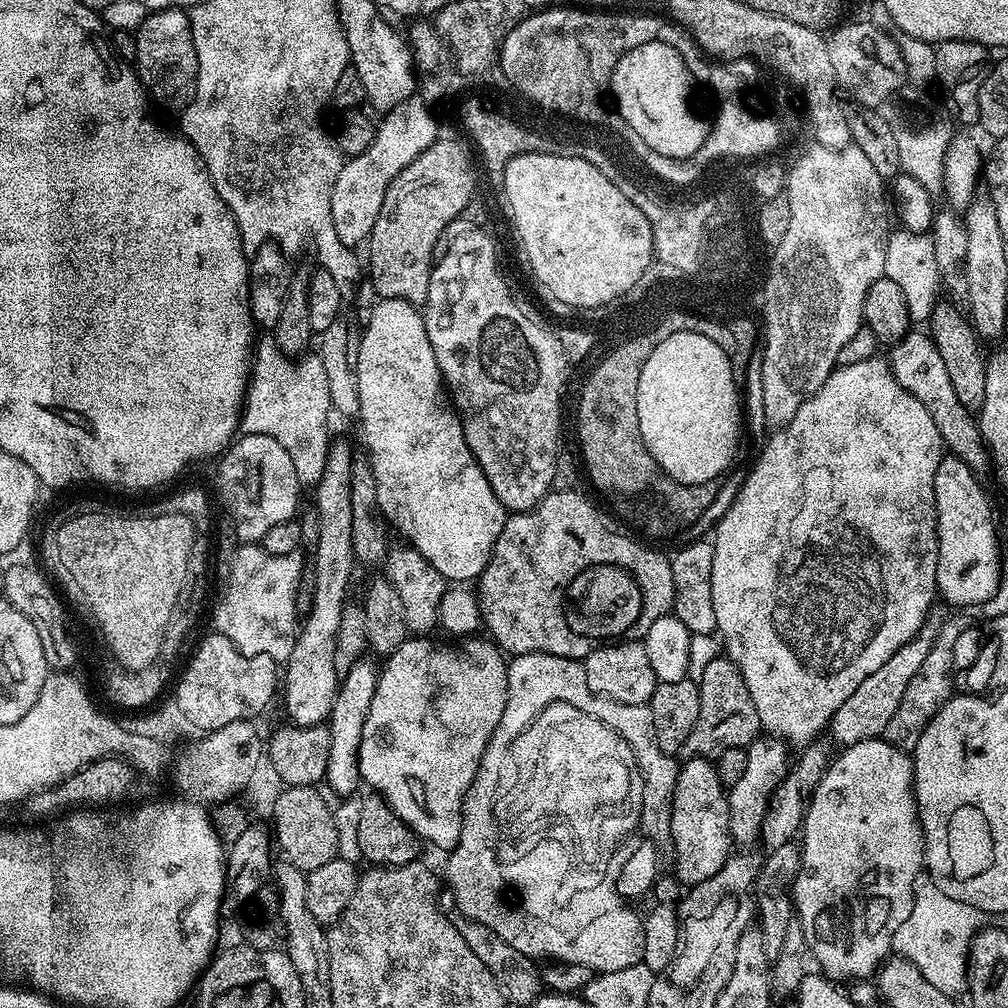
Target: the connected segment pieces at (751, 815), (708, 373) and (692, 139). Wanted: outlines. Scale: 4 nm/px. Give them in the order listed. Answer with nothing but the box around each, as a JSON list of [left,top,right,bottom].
[[727,738,790,845],[638,332,740,484],[610,40,710,161]]

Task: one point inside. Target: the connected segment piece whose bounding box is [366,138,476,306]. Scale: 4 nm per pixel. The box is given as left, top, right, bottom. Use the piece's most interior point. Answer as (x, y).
(431, 191)

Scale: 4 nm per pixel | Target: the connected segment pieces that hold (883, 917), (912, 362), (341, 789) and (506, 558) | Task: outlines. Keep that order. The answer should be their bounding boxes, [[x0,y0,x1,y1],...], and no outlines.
[[792,738,925,982],[890,331,990,474],[324,658,378,798],[478,491,674,661]]

